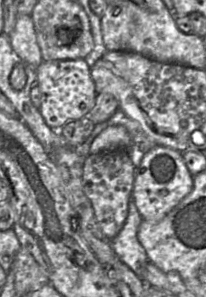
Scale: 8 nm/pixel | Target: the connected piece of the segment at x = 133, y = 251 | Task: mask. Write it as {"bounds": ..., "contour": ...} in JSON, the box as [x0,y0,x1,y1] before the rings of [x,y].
{"bounds":[111,197,149,278],"contour":[[[131,197],[127,219],[120,232],[111,239],[117,257],[140,278],[143,266],[149,261],[137,236],[141,221],[142,217]]]}

